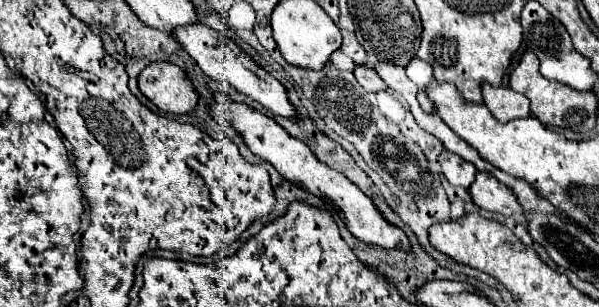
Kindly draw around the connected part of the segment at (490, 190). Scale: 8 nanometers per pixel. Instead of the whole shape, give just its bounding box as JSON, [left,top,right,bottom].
[469,171,525,223]

